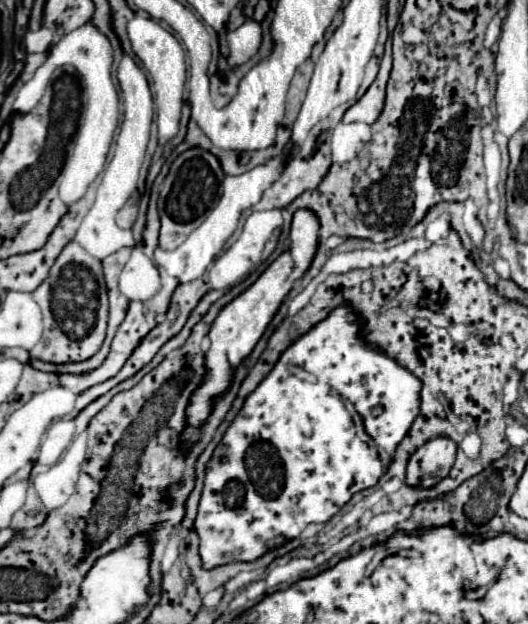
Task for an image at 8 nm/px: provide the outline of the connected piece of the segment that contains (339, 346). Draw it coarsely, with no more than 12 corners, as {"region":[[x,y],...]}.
{"region":[[335,308],[207,466],[205,568],[375,486],[421,382]]}

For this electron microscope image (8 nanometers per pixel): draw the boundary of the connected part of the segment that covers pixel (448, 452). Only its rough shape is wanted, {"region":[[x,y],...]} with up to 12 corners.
{"region":[[433,438],[407,464],[407,484],[433,488],[455,462],[455,442]]}

